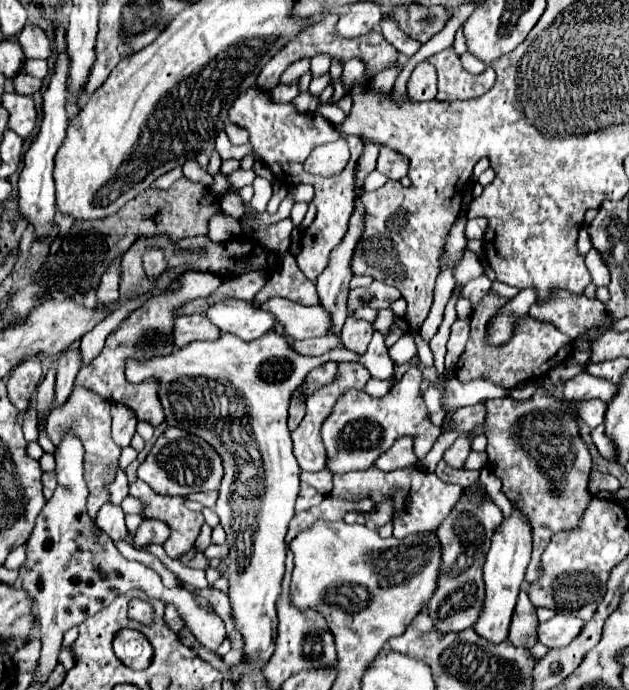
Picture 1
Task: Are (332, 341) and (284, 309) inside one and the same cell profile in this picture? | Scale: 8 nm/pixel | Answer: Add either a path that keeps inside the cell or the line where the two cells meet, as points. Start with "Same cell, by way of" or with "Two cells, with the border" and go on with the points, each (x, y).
Two cells, with the border (291, 341), (324, 337), (332, 334)

